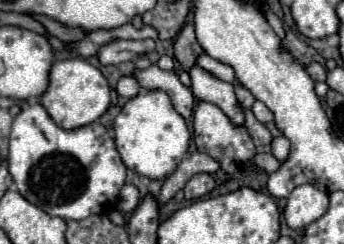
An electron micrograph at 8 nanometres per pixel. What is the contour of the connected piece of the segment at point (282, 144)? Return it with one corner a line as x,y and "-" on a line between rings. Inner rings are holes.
276,137
272,141
272,155
278,159
278,161
284,161
288,157
288,151
290,151
290,141
286,137

